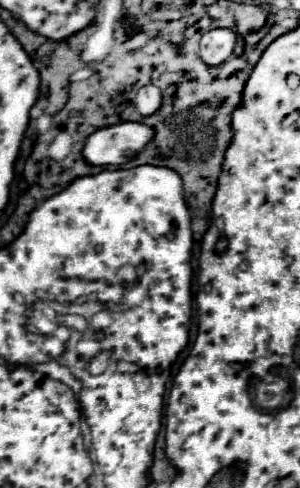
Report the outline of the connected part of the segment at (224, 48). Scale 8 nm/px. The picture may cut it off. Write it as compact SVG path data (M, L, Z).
M216 28L202 36L200 58L208 66L218 66L232 56L236 46L236 34L228 28Z

